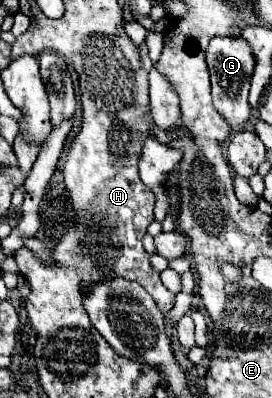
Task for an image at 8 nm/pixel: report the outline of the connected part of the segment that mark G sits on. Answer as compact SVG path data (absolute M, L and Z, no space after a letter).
M214 37L208 45L206 61L210 67L214 107L230 123L232 131L238 131L250 119L248 89L250 89L250 77L252 77L252 69L254 69L254 55L252 55L248 43L244 41L244 37Z

